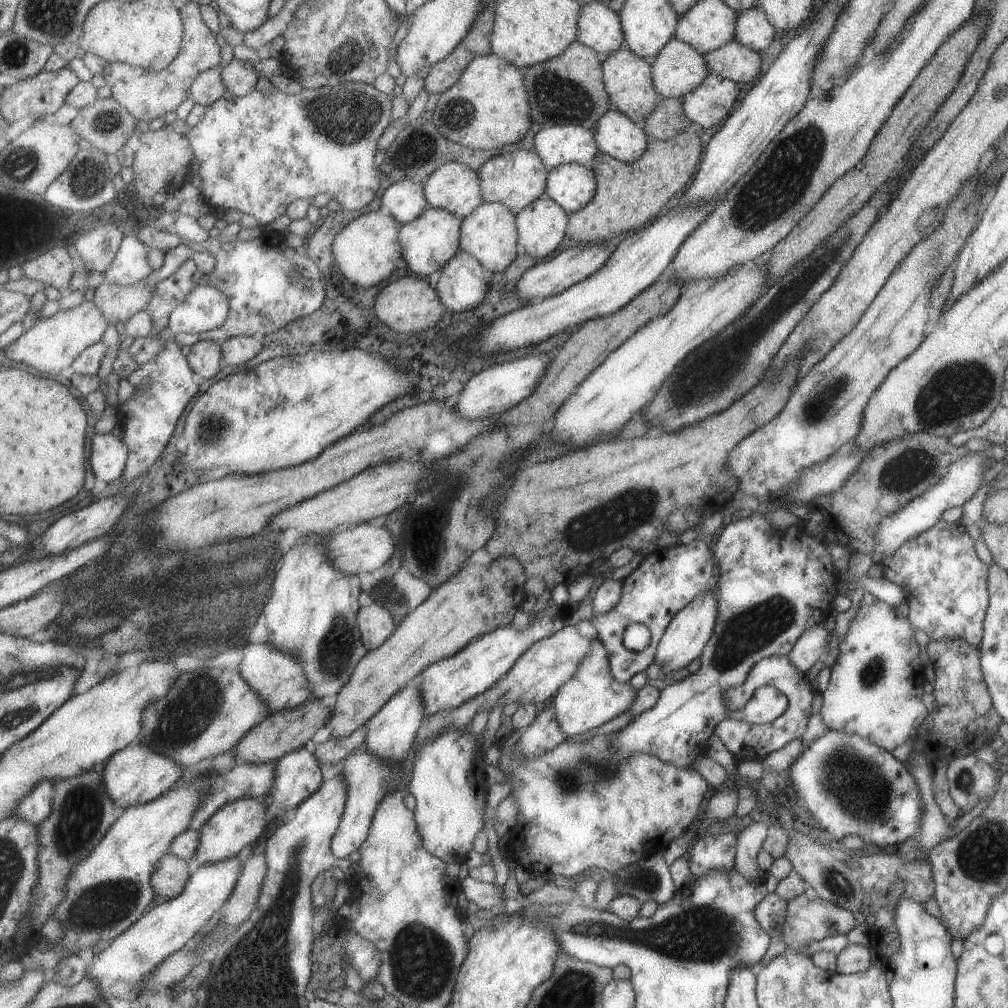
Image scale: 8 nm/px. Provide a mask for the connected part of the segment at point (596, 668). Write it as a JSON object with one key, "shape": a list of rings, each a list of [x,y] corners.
{"shape":[[[596,638],[590,640],[590,652],[582,661],[580,671],[556,694],[556,717],[569,738],[576,738],[582,732],[601,726],[620,712],[627,710],[635,697],[636,692],[633,692],[628,682],[618,683],[612,676],[607,652],[601,641]]]}

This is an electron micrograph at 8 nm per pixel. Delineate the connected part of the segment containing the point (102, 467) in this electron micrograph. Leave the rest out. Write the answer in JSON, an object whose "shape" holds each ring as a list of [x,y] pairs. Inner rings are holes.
{"shape":[[[97,433],[92,437],[90,466],[95,478],[113,482],[123,476],[130,450],[127,443],[111,433]]]}

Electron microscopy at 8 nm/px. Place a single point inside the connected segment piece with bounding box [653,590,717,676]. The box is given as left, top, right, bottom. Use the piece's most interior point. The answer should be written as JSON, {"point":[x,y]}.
{"point":[683,639]}

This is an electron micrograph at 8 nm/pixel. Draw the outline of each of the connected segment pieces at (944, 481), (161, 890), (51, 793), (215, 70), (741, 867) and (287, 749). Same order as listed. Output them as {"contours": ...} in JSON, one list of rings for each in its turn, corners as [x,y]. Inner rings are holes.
{"contours":[[[[993,445],[991,448],[981,452],[969,451],[966,455],[954,460],[947,467],[945,474],[939,479],[937,484],[930,486],[922,495],[911,499],[903,508],[891,513],[889,516],[884,516],[877,523],[877,528],[874,532],[874,543],[876,546],[870,554],[872,561],[878,564],[878,560],[881,557],[900,547],[910,536],[915,536],[917,533],[931,527],[936,520],[940,519],[943,510],[951,508],[951,506],[962,507],[965,501],[975,494],[981,482],[981,476],[989,469],[986,466],[986,462],[989,459],[999,461],[1003,458],[1005,458],[1005,446]]],[[[167,853],[156,864],[152,885],[156,894],[174,899],[183,894],[189,879],[189,862]]],[[[41,781],[20,804],[17,814],[33,824],[44,823],[54,809],[56,788],[53,781]]],[[[217,65],[199,74],[192,86],[191,98],[207,108],[217,102],[221,96],[225,96],[228,88],[223,80],[225,65]]],[[[753,820],[751,824],[737,830],[734,869],[746,879],[764,879],[756,863],[756,856],[762,848],[768,825]]],[[[315,697],[297,708],[269,714],[265,720],[253,727],[243,740],[236,746],[234,756],[239,756],[244,762],[265,764],[278,761],[293,751],[311,746],[311,738],[321,726],[327,725],[333,718],[331,701],[322,701]]]]}

